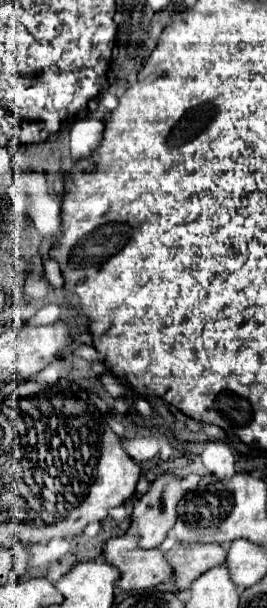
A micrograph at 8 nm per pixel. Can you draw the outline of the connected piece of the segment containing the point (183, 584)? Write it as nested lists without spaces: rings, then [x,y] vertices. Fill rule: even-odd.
[[[177,542],[167,554],[173,568],[177,590],[187,590],[197,576],[225,562],[225,548],[217,544],[183,544]]]

